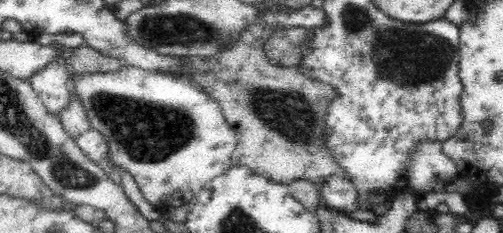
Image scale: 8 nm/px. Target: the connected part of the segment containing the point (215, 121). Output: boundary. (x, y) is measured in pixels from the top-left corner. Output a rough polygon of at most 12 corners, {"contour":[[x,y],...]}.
{"contour":[[72,69],[71,94],[148,203],[190,203],[232,166],[190,77]]}

